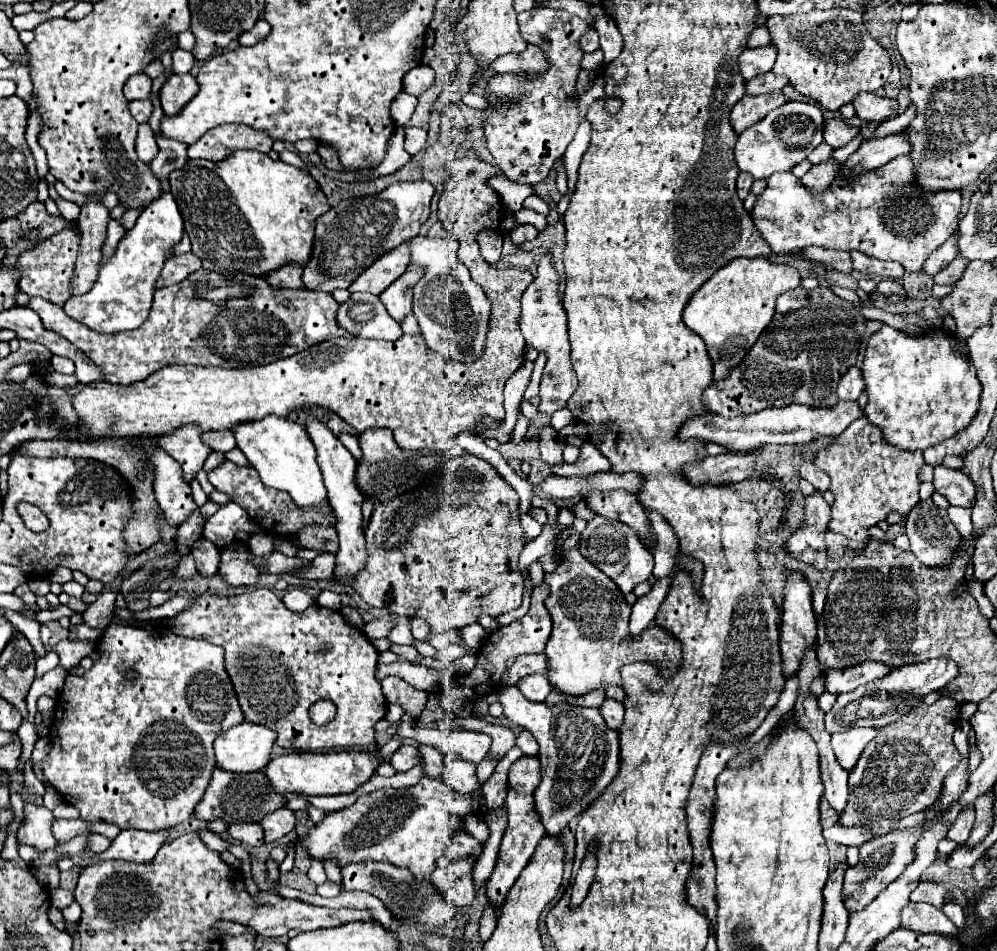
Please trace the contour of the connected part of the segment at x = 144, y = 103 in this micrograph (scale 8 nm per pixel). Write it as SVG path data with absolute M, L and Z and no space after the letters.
M135 100L135 102L129 102L129 110L137 122L147 122L153 112L153 104L149 100Z

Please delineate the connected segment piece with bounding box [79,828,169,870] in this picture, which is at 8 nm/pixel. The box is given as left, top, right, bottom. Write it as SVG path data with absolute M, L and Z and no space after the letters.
M123 830L113 840L113 844L103 852L93 856L91 860L81 860L79 870L99 860L127 860L127 862L151 862L157 850L166 842L169 834L167 830L159 832L145 832L145 830Z

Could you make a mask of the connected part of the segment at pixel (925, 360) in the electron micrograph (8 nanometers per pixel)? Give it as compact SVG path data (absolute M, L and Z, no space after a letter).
M883 326L869 338L865 360L861 366L865 390L869 394L865 414L873 424L877 424L883 430L885 440L895 444L897 448L925 450L929 446L935 446L967 428L973 416L977 414L981 384L975 376L973 364L967 360L965 354L955 350L953 342L957 342L957 336L951 334L947 328L929 328L919 336L907 336L901 330Z

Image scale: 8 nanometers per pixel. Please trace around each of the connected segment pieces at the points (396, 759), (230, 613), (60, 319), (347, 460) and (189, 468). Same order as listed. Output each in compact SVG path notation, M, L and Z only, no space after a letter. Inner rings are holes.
M401 746L391 758L391 764L397 772L407 772L417 762L419 762L419 752L417 752L415 746Z
M257 588L253 592L245 592L245 594L239 594L239 596L223 596L223 598L217 598L217 596L209 596L209 594L203 594L203 596L197 596L197 600L187 608L183 610L181 614L173 616L169 620L171 628L175 634L181 634L181 636L189 636L189 638L203 638L207 642L213 642L213 644L219 644L225 648L225 666L227 666L227 672L231 676L231 682L235 686L235 692L239 696L239 704L243 708L243 714L245 714L245 720L249 722L257 722L257 724L263 724L271 730L275 730L279 736L277 736L277 744L283 746L283 748L291 748L291 750L299 750L299 752L323 752L323 750L333 750L333 748L365 748L373 742L373 736L375 736L375 724L385 718L387 714L387 700L381 692L381 684L375 680L375 668L377 668L377 658L379 658L379 652L373 648L373 644L367 640L365 632L355 628L355 626L349 626L349 622L343 618L343 614L339 610L329 610L329 608L323 608L323 606L309 606L307 610L303 612L291 612L283 602L281 598L267 590L267 588ZM317 700L331 700L335 706L337 706L337 714L335 718L329 722L329 724L323 724L323 726L317 726L311 722L309 718L309 708L317 702Z
M197 270L189 278L179 284L159 288L153 298L153 308L149 318L137 328L121 334L97 334L95 330L87 330L77 320L69 318L61 306L53 306L53 302L45 302L43 298L31 298L27 308L39 314L43 326L51 332L61 334L79 350L83 350L97 366L103 368L105 380L111 384L135 384L155 370L171 364L195 364L195 366L219 366L219 368L247 368L247 366L263 366L271 364L279 358L293 356L301 350L307 350L313 344L345 336L351 338L345 330L341 330L335 322L337 302L329 292L315 292L309 288L301 290L277 290L267 284L261 276L251 274L233 274L223 276L209 270Z
M307 420L307 434L313 440L317 448L317 464L321 466L323 480L329 492L329 504L331 510L337 518L335 530L339 534L339 550L337 550L337 566L335 572L337 576L355 576L357 570L365 564L365 536L363 536L363 514L361 514L361 504L363 504L363 494L355 482L355 470L357 462L349 454L349 450L335 438L325 424L319 420Z
M185 424L169 434L157 436L157 444L171 454L183 468L185 482L191 482L203 468L203 462L213 452L203 440L203 430L197 424Z

